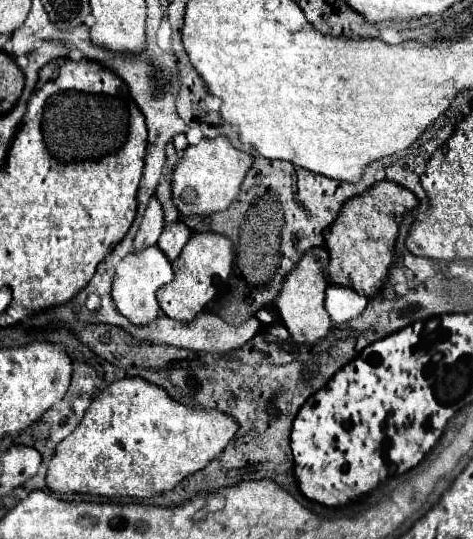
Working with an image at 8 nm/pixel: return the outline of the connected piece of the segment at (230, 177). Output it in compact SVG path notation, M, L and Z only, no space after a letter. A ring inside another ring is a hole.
M225 135L215 139L201 139L197 145L187 147L173 173L173 201L181 215L209 215L225 211L237 197L239 187L253 165L253 155L237 151Z

